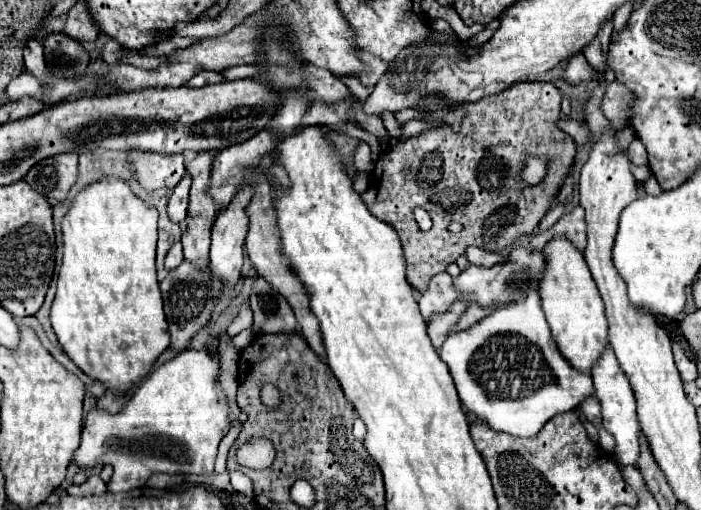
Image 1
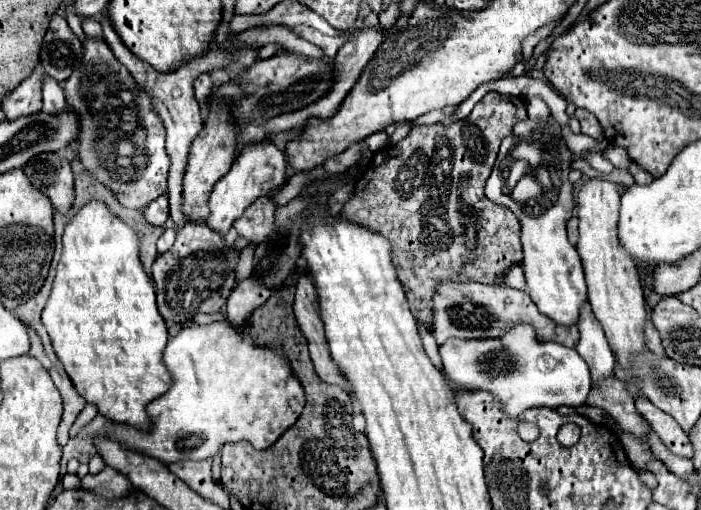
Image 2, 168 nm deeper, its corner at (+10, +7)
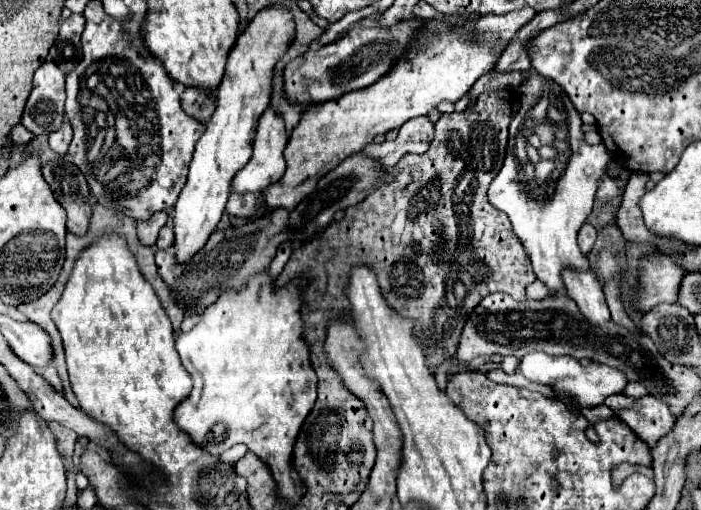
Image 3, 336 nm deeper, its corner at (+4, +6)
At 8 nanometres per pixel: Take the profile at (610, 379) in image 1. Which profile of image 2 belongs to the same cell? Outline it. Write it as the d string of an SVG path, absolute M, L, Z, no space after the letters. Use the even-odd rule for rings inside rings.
M589 302L581 306L581 322L577 322L577 328L581 332L577 352L587 362L593 384L597 384L605 376L613 376L615 356L609 348L609 342L605 338L601 324L597 324L597 318L593 316L593 310L589 308Z

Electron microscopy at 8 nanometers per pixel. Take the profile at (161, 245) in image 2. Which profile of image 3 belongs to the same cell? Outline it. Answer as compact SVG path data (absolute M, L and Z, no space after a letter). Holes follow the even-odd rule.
M163 227L161 231L159 231L159 237L157 237L157 249L165 249L165 247L171 247L173 245L173 241L175 241L175 233L173 233L173 229L171 227Z

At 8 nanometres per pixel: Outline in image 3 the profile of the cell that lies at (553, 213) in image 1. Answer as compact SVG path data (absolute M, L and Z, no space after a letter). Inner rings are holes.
M535 351L529 353L525 357L525 367L523 367L523 375L533 381L533 383L541 383L551 387L557 393L565 393L571 397L573 403L581 405L581 407L595 407L601 405L605 401L605 397L613 395L613 393L621 393L627 385L627 379L623 377L623 373L619 369L595 363L595 365L581 365L579 359L569 357L569 355L547 355L543 351Z

